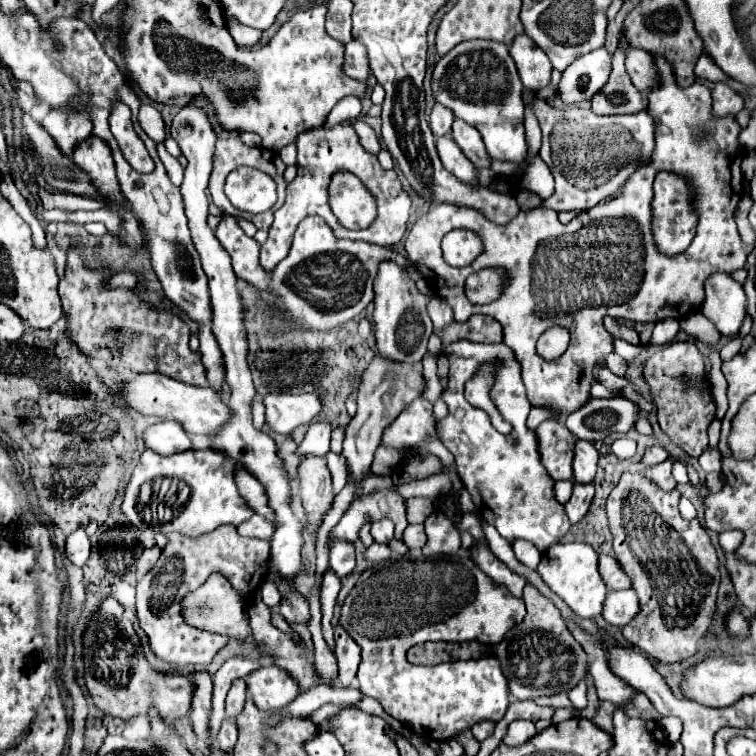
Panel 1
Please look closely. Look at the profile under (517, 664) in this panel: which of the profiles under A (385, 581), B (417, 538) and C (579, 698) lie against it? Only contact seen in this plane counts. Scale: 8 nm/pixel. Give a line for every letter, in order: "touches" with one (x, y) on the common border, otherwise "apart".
A: touches (513, 626)
B: apart
C: touches (577, 684)

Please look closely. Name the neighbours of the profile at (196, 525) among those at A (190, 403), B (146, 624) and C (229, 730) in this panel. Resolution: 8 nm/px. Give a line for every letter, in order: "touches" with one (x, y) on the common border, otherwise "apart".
A: touches (200, 449)
B: touches (200, 535)
C: apart

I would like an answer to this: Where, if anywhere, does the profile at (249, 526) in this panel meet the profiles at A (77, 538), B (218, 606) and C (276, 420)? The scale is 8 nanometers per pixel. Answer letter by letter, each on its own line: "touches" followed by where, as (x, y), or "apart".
A: apart
B: apart
C: apart

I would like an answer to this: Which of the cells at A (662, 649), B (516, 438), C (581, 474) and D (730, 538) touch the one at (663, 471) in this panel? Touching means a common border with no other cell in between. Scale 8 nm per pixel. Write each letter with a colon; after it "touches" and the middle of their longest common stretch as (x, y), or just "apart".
A: touches (657, 484)
B: apart
C: apart
D: apart

